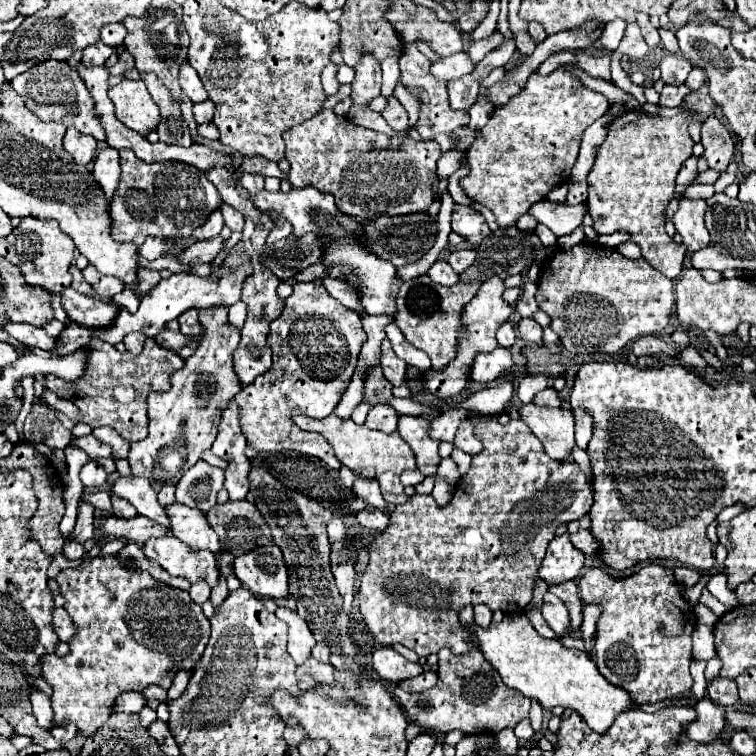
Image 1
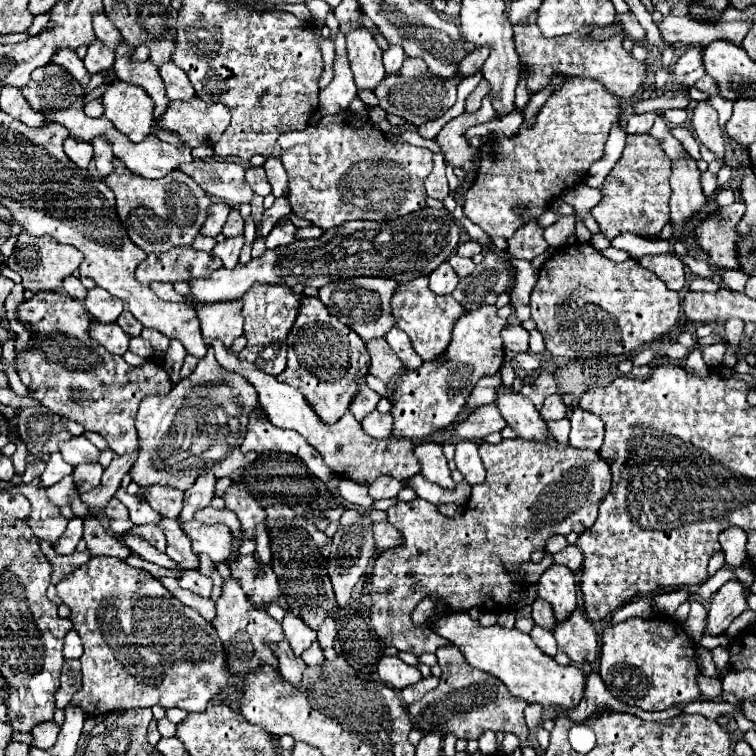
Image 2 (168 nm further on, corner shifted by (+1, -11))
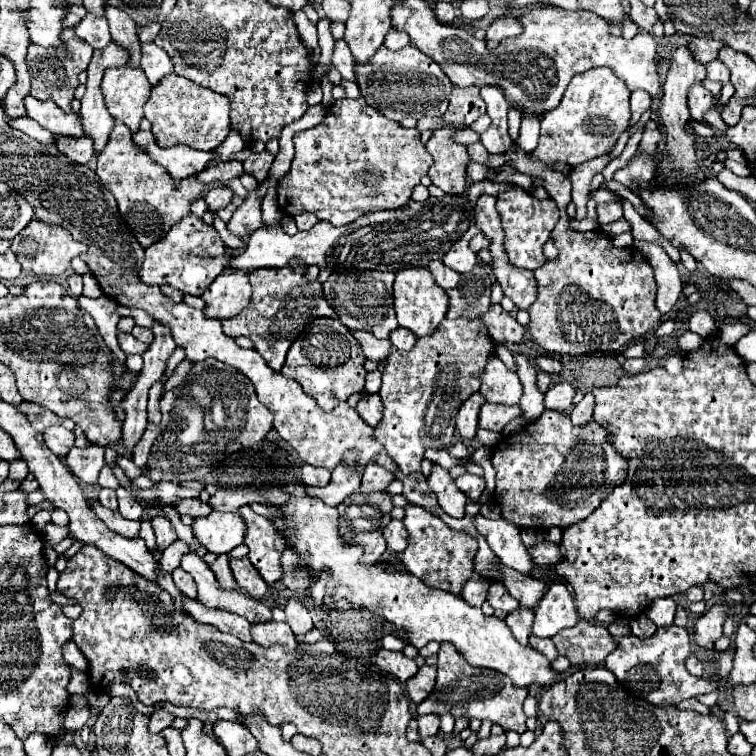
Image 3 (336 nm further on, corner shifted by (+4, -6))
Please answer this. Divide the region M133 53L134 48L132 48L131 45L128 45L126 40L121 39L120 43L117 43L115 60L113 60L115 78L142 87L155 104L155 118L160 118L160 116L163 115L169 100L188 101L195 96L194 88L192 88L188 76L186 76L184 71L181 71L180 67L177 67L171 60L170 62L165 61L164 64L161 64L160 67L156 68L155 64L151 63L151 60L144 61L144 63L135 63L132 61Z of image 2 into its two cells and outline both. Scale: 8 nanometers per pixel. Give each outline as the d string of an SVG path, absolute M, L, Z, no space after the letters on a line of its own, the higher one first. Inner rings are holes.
M121 39L120 43L117 43L113 60L115 78L142 87L155 104L155 118L160 118L169 102L165 95L164 82L161 82L159 72L151 60L135 63L132 61L133 53L134 48L128 45L126 40Z
M171 60L165 61L157 67L161 82L164 82L165 95L168 100L188 101L195 96L194 88L190 84L188 76L180 70Z

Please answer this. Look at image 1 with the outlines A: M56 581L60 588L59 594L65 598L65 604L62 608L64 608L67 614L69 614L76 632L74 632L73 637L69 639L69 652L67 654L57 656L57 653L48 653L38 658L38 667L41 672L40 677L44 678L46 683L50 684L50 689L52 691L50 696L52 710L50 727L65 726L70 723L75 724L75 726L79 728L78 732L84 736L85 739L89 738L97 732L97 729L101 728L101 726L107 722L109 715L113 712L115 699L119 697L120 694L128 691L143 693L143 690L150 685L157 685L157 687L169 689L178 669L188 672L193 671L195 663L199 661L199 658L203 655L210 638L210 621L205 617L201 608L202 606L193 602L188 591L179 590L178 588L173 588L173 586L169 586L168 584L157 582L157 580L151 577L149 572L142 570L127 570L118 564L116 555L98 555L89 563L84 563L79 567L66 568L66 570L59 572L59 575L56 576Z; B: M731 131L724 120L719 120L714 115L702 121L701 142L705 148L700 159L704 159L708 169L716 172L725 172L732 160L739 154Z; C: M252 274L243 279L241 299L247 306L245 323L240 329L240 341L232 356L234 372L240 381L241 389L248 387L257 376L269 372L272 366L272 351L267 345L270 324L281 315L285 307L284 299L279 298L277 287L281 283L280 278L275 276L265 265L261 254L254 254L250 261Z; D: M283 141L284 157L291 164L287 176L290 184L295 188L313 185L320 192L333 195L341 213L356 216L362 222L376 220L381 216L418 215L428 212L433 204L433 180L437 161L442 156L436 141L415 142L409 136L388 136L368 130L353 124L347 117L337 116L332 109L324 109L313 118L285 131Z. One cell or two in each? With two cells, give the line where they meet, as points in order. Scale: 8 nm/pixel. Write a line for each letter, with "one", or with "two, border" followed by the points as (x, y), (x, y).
A: one
B: one
C: one
D: one

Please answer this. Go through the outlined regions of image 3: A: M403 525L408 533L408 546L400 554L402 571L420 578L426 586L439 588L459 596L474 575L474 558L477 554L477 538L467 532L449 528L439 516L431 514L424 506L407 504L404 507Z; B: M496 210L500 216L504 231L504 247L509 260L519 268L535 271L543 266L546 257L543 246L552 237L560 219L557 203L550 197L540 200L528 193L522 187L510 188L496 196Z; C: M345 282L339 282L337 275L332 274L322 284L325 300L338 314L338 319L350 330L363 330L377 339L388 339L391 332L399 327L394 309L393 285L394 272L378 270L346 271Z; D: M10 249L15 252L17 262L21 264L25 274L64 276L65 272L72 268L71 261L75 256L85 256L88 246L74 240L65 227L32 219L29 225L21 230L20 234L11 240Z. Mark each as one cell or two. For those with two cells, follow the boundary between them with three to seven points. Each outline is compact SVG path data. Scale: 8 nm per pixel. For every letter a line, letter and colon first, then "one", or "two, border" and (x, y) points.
A: one
B: one
C: one
D: one

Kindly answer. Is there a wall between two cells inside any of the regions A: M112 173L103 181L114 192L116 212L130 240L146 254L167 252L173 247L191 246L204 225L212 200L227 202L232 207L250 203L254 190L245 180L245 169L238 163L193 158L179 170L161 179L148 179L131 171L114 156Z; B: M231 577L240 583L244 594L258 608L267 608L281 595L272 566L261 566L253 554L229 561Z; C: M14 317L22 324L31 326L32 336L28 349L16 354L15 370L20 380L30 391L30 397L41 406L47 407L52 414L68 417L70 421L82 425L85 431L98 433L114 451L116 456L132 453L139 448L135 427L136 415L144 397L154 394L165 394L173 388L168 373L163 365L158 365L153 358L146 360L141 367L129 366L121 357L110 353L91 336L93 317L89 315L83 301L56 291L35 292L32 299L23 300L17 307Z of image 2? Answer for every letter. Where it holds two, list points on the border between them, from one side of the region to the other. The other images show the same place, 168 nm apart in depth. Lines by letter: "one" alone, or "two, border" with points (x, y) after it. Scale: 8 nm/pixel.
A: two, border (179, 170), (190, 177), (212, 199)
B: one
C: one

